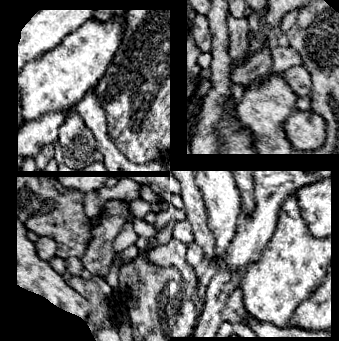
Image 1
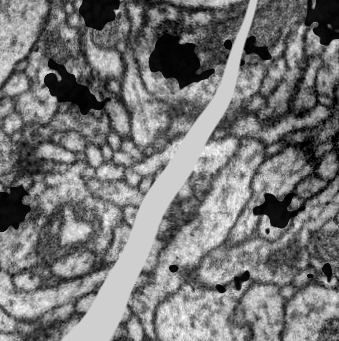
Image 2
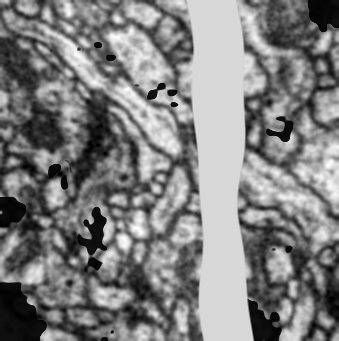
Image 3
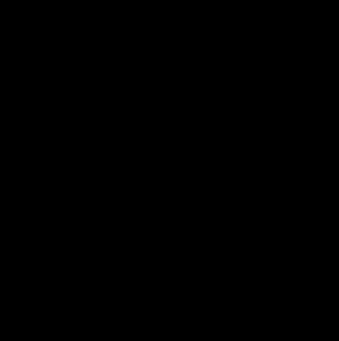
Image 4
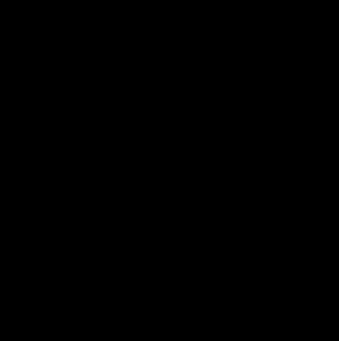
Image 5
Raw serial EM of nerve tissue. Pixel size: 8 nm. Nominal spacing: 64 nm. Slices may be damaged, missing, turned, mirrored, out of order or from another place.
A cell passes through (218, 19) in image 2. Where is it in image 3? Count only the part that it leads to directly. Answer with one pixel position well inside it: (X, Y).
(43, 114)

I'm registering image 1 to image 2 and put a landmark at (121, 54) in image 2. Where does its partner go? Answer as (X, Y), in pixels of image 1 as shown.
(102, 158)

